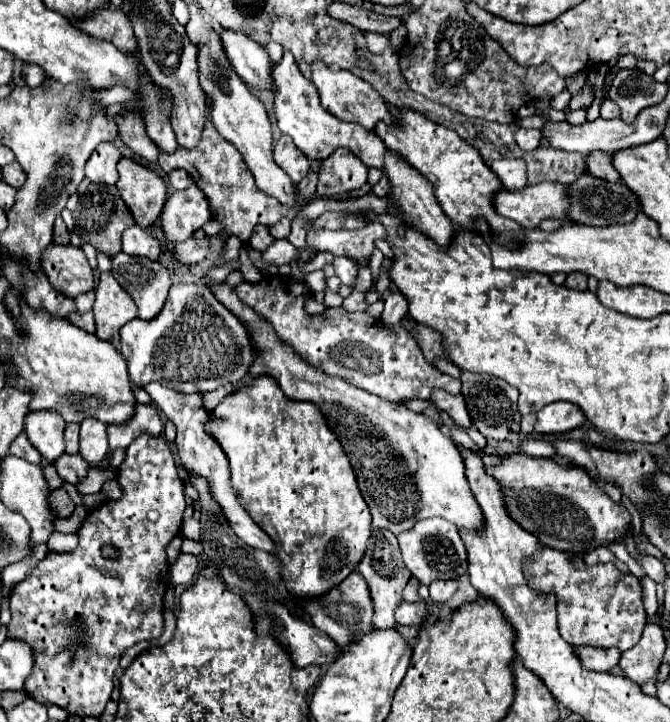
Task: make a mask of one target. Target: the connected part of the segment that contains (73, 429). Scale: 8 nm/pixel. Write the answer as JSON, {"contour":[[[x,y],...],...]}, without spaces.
{"contour":[[[66,426],[66,452],[76,454],[78,452],[78,430],[80,426]]]}

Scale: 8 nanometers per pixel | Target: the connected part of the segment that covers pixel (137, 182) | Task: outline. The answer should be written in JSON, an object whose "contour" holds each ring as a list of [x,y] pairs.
{"contour":[[[122,158],[118,162],[118,190],[130,212],[134,214],[134,220],[142,228],[150,228],[168,198],[168,188],[162,176],[152,172],[150,168],[134,162],[132,158]]]}

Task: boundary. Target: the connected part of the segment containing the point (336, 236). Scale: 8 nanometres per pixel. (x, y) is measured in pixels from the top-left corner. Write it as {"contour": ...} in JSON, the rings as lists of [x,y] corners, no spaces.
{"contour":[[[314,220],[308,222],[306,242],[308,242],[308,248],[310,250],[314,250],[314,252],[330,252],[334,256],[346,256],[346,258],[354,260],[356,266],[358,266],[358,278],[356,278],[356,282],[352,286],[352,294],[342,304],[350,312],[356,312],[356,310],[364,310],[366,308],[364,296],[366,296],[366,292],[368,292],[372,284],[370,259],[375,249],[374,242],[376,238],[384,238],[384,230],[382,230],[382,224],[380,222],[368,222],[366,228],[362,228],[362,230],[336,230],[336,232],[334,230],[318,230],[318,228],[314,228]]]}

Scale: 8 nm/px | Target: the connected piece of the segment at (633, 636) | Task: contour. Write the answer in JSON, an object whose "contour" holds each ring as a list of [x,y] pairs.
{"contour":[[[546,550],[538,552],[524,564],[530,588],[552,592],[558,598],[558,628],[572,646],[618,648],[620,652],[635,646],[646,625],[646,610],[642,606],[642,586],[636,576],[622,574],[614,564],[586,566],[582,556],[570,552]]]}

